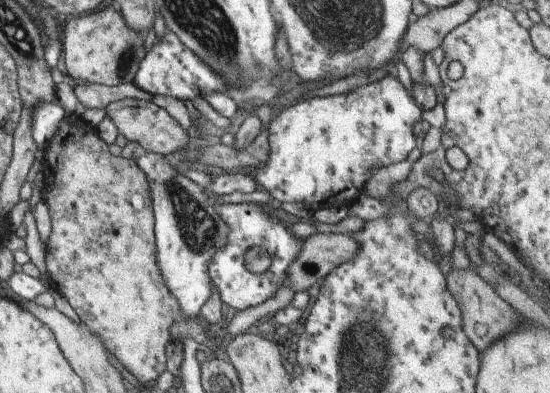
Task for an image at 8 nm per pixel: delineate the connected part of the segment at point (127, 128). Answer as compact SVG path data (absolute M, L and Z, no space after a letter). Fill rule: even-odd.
M125 98L110 103L105 108L107 117L113 120L118 129L121 143L138 141L147 152L165 156L174 151L181 151L181 149L185 149L187 143L189 143L189 138L192 136L190 130L185 130L165 108L157 106L152 100Z

